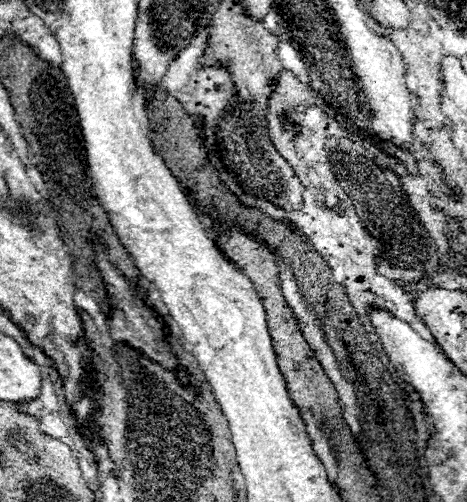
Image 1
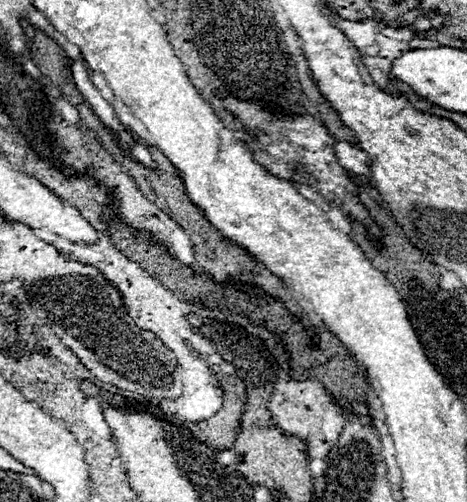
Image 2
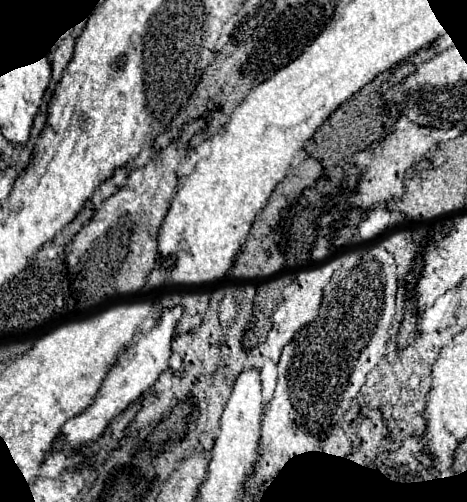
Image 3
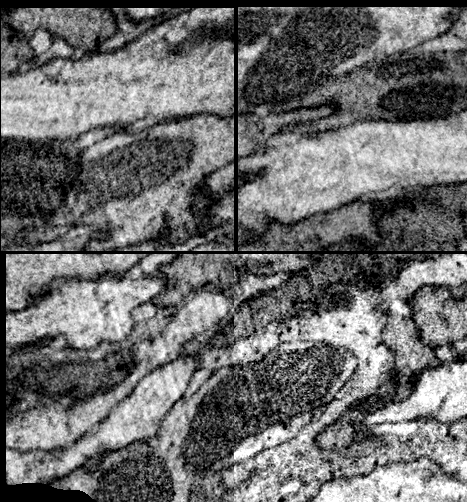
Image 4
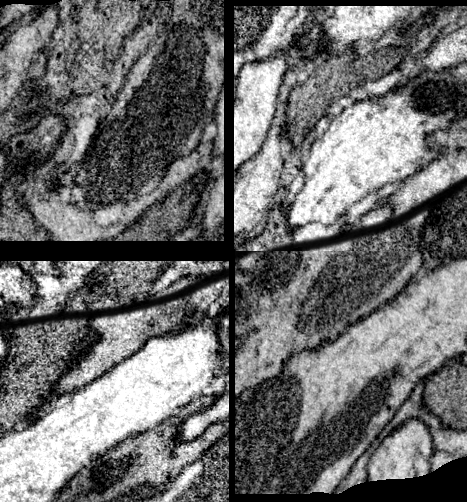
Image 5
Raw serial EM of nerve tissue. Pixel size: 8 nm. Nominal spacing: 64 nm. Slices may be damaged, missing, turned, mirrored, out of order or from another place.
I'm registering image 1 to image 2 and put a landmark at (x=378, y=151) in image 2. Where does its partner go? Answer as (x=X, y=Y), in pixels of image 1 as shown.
(x=67, y=309)

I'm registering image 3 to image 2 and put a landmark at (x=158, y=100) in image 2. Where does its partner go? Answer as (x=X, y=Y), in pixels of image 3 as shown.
(x=98, y=337)

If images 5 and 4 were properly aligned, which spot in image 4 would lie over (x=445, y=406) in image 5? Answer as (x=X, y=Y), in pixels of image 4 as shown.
(x=106, y=13)

